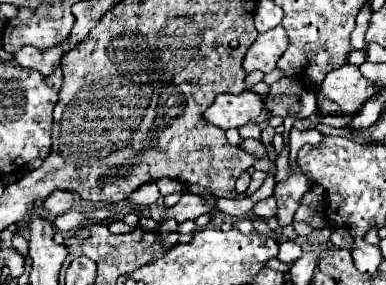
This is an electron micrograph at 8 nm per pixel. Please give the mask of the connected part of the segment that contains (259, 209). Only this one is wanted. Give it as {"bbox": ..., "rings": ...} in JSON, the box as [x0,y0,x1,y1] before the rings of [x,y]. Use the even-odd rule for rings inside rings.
{"bbox":[253,197,277,219],"rings":[[[267,197],[267,199],[259,201],[259,203],[255,203],[253,213],[255,213],[257,217],[263,217],[263,219],[275,217],[275,213],[277,213],[277,203],[275,203],[275,199],[273,199],[273,197]]]}

